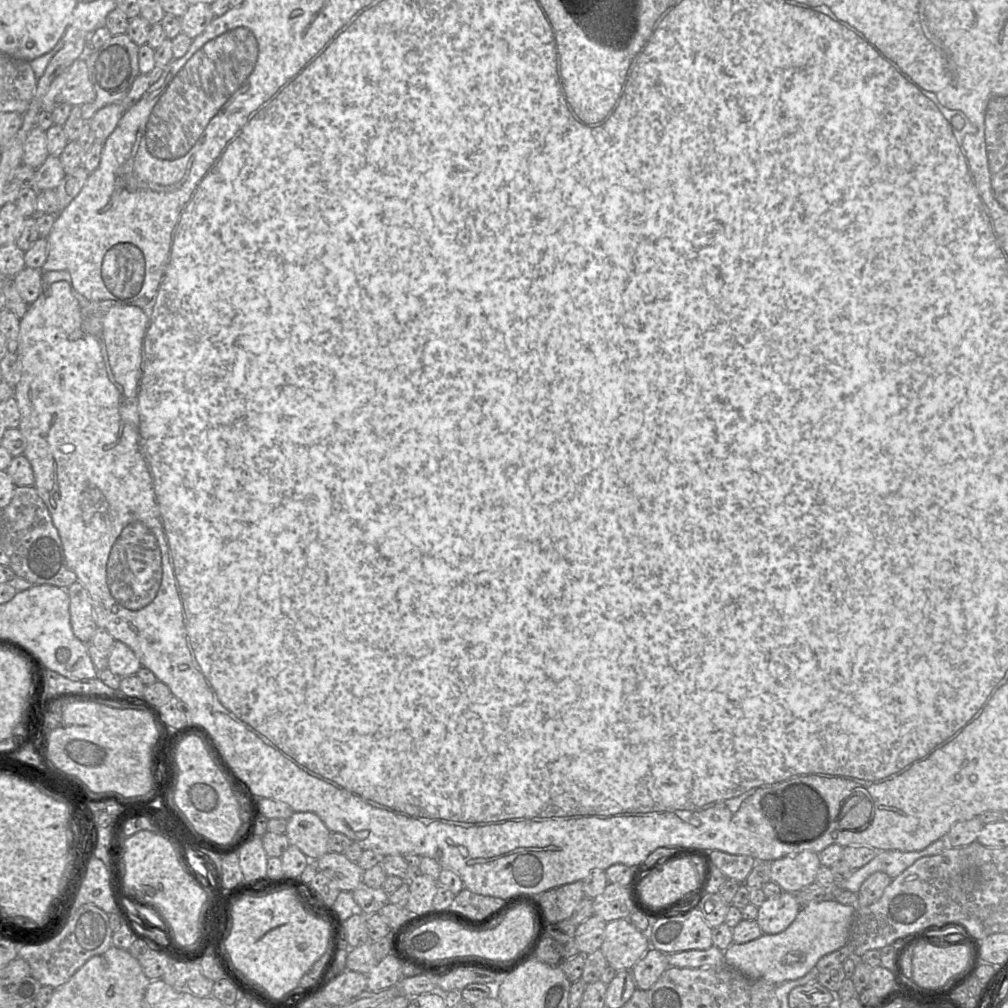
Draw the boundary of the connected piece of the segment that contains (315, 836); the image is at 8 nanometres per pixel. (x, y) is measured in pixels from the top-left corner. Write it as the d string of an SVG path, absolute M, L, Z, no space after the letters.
M294 812L287 821L286 836L310 861L317 861L329 852L331 832L312 812Z

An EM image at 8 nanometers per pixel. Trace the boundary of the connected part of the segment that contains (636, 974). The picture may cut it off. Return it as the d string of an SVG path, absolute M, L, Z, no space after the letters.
M650 948L631 969L637 989L648 991L668 967L668 956Z

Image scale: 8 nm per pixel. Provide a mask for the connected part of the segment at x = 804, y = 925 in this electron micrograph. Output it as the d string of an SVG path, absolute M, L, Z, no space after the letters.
M831 898L801 906L794 921L784 931L774 935L762 934L744 944L732 943L723 952L723 963L750 979L773 985L797 980L812 970L823 956L848 943L855 912L855 905L841 904Z

